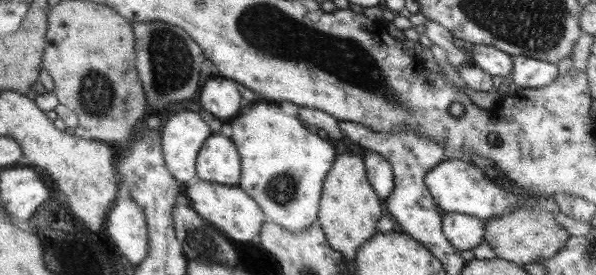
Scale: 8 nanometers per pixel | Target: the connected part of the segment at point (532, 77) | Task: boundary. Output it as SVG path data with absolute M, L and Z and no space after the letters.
M522 55L512 56L509 74L518 88L542 88L550 85L557 76L556 63L542 62Z

